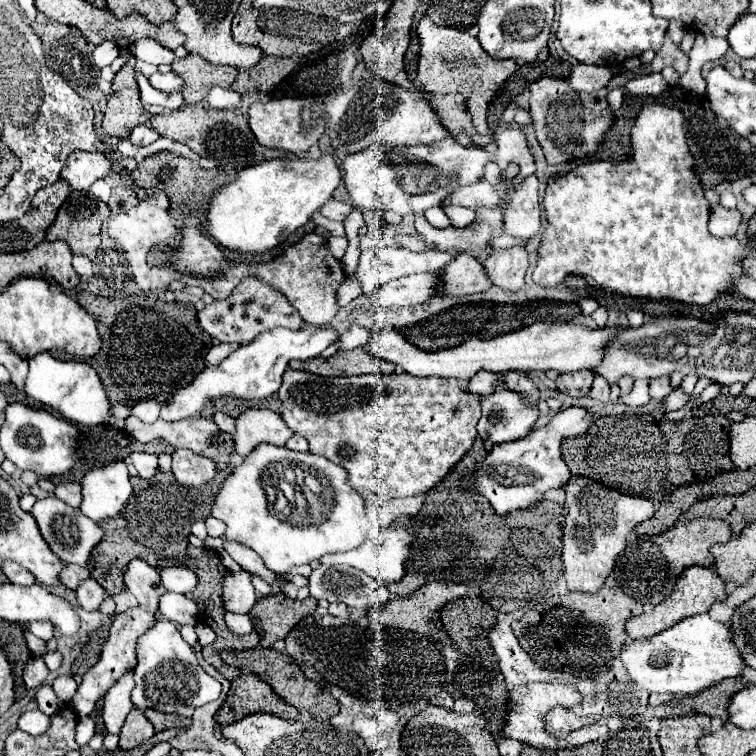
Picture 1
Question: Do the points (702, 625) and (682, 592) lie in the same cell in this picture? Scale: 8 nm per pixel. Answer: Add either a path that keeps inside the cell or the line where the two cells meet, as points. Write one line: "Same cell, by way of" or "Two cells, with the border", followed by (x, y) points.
Two cells, with the border (628, 640), (655, 636), (666, 628), (671, 628), (676, 622), (684, 620), (684, 618), (708, 613)

